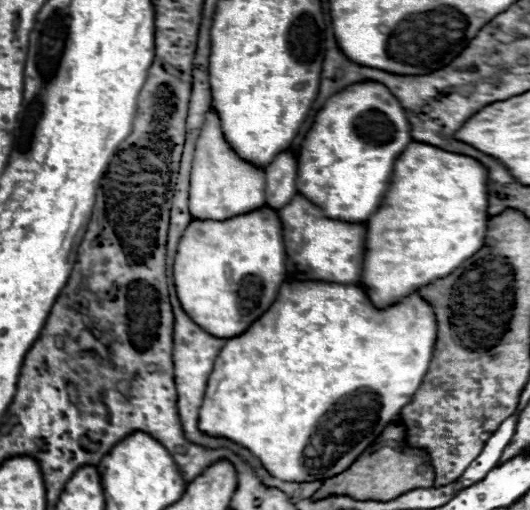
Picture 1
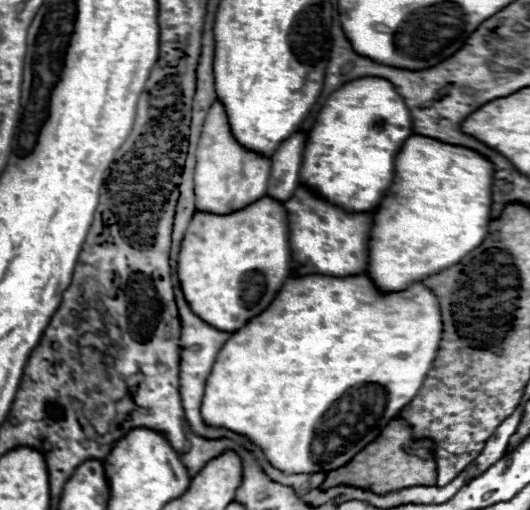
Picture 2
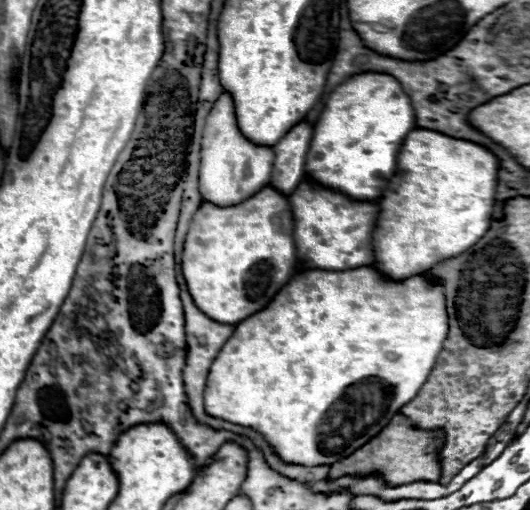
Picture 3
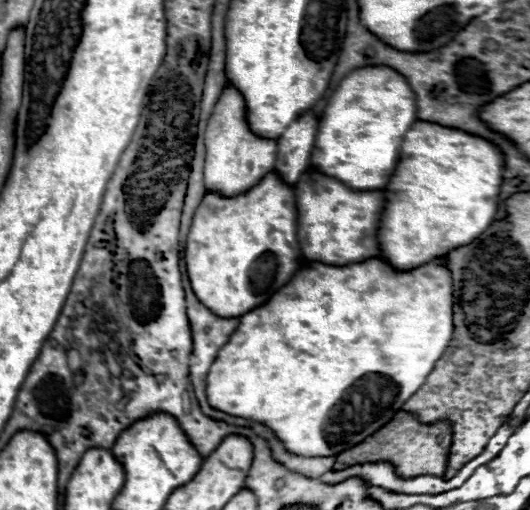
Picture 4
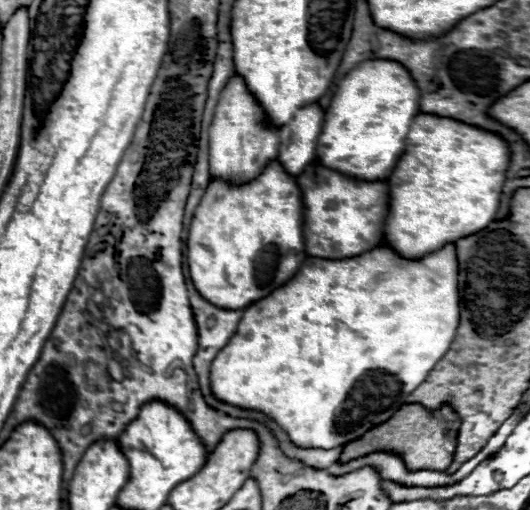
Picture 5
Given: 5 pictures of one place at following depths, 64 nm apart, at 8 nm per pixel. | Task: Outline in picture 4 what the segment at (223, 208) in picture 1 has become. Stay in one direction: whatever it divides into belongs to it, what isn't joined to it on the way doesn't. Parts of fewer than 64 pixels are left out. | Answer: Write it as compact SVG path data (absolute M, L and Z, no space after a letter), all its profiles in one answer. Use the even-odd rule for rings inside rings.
M228 84L224 92L220 94L220 100L216 102L214 114L208 120L206 126L206 166L204 166L204 184L210 190L222 192L226 196L246 192L254 184L260 182L262 176L266 176L276 162L276 152L278 152L278 142L270 138L256 136L246 122L246 102L244 96Z

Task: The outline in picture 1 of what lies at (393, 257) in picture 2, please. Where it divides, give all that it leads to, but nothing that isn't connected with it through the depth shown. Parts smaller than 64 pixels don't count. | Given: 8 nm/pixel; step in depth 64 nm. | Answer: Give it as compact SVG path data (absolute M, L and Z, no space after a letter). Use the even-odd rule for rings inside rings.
M410 142L394 164L392 184L384 194L380 208L368 218L364 272L360 282L366 286L376 306L388 306L420 286L456 270L472 252L478 252L486 238L488 224L488 170L466 154L440 150L432 144Z

